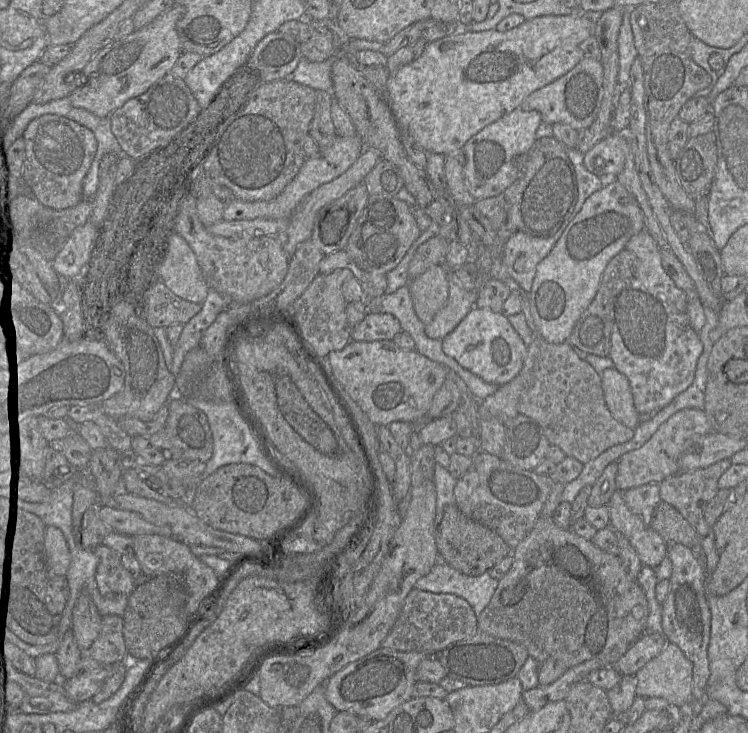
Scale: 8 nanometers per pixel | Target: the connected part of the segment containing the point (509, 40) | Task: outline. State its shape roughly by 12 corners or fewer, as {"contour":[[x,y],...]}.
{"contour":[[588,13],[427,43],[387,81],[401,130],[462,151],[585,57]]}

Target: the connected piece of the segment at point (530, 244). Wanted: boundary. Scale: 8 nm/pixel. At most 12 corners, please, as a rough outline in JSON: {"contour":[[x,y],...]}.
{"contour":[[518,231],[506,242],[503,264],[526,293],[537,264],[560,236]]}

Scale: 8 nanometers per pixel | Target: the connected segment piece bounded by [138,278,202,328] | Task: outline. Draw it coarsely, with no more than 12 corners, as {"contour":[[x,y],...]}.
{"contour":[[158,278],[141,295],[152,328],[185,325],[202,307]]}

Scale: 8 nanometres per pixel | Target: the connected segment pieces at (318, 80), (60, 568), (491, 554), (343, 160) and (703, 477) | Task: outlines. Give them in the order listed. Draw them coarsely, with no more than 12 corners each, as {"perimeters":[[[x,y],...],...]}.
{"perimeters":[[[335,56],[322,62],[302,58],[293,80],[332,94]],[[48,526],[47,566],[66,576],[72,556],[64,533]],[[445,506],[435,530],[445,562],[483,574],[512,551],[496,532]],[[358,135],[336,136],[269,201],[233,199],[223,220],[291,217],[316,188],[364,151]],[[730,458],[659,483],[701,537],[711,533],[704,508],[717,494]]]}

